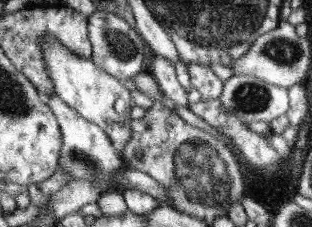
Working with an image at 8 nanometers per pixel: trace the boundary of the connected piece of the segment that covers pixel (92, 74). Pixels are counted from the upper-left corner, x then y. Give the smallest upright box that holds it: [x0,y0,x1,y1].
[40,37,132,149]

